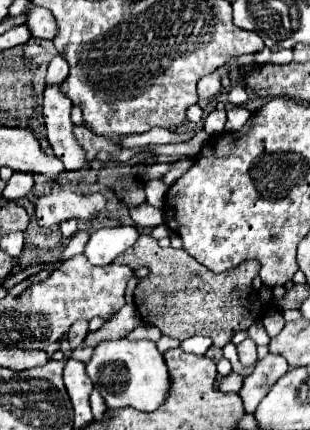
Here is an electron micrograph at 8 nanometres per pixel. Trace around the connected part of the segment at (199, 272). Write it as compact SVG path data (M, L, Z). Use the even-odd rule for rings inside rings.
M141 234L131 248L127 248L123 254L119 254L115 258L115 262L127 264L129 268L143 268L143 266L149 268L149 274L145 278L141 278L135 288L135 306L137 306L143 322L157 326L165 336L185 340L194 335L205 335L213 340L215 346L223 348L231 340L231 334L235 330L247 330L251 326L251 322L259 318L259 314L251 313L249 309L250 302L261 302L258 294L252 288L252 282L259 274L257 260L247 260L247 262L239 264L237 268L215 274L211 270L205 270L205 266L201 266L197 260L193 260L183 248L179 248L179 250L161 248L153 236Z

